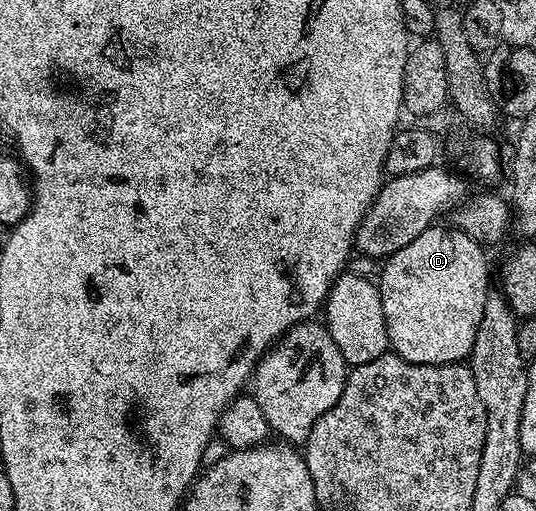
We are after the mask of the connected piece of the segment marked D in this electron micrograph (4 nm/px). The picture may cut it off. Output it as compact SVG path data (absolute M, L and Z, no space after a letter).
M434 223L429 226L427 231L423 231L423 235L415 235L415 239L411 239L411 243L407 243L407 247L399 247L399 251L395 251L387 258L384 264L382 264L385 266L381 269L379 288L381 298L383 299L383 315L387 323L389 349L392 352L397 353L411 363L423 363L424 365L456 365L464 362L472 354L475 335L479 331L479 323L483 319L483 307L487 303L487 299L491 296L491 289L489 289L489 261L485 258L485 253L486 250L483 246L475 239L467 236L463 231L452 227L444 229L441 223Z

